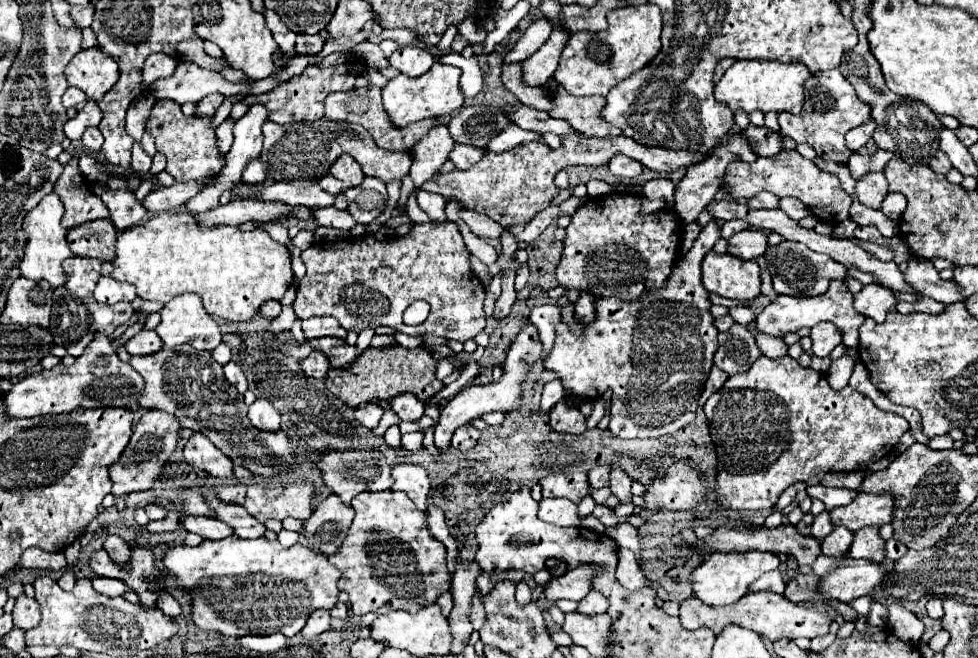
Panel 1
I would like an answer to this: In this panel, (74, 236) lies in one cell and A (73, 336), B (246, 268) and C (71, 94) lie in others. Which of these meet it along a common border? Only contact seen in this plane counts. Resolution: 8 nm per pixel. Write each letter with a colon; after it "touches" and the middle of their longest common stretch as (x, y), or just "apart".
A: touches (89, 256)
B: touches (115, 246)
C: apart

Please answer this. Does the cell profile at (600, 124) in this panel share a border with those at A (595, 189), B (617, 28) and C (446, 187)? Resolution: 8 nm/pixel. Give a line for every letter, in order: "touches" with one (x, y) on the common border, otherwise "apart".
A: apart
B: touches (577, 95)
C: touches (597, 137)

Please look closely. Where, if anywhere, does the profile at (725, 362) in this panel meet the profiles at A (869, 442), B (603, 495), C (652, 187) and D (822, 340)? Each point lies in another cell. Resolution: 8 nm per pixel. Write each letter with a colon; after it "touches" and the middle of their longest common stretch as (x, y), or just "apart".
A: touches (746, 370)
B: apart
C: apart
D: apart

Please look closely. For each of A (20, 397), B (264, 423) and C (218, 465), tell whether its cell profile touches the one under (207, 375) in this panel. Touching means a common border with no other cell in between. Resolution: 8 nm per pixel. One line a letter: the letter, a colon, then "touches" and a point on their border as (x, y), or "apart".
A: touches (140, 376)
B: touches (256, 427)
C: touches (215, 446)

